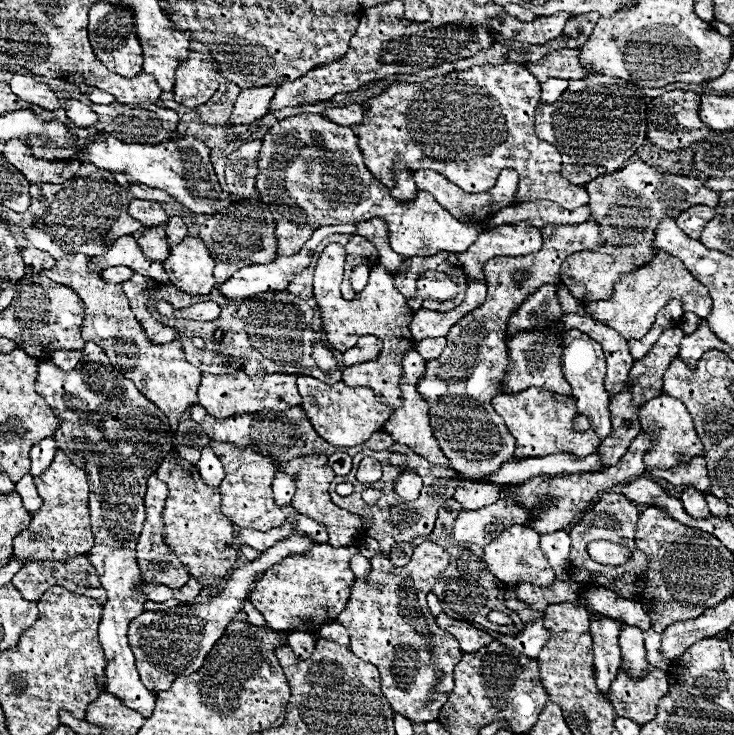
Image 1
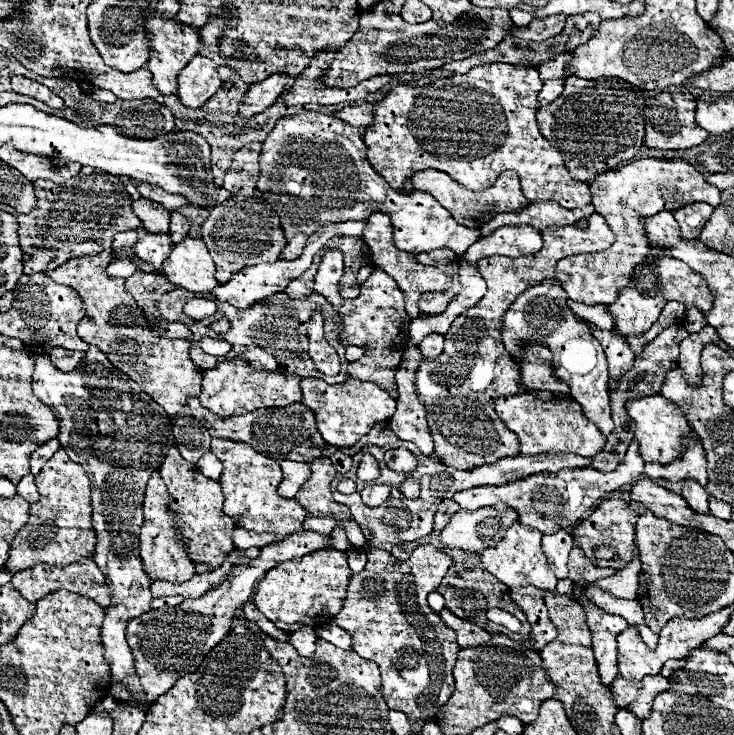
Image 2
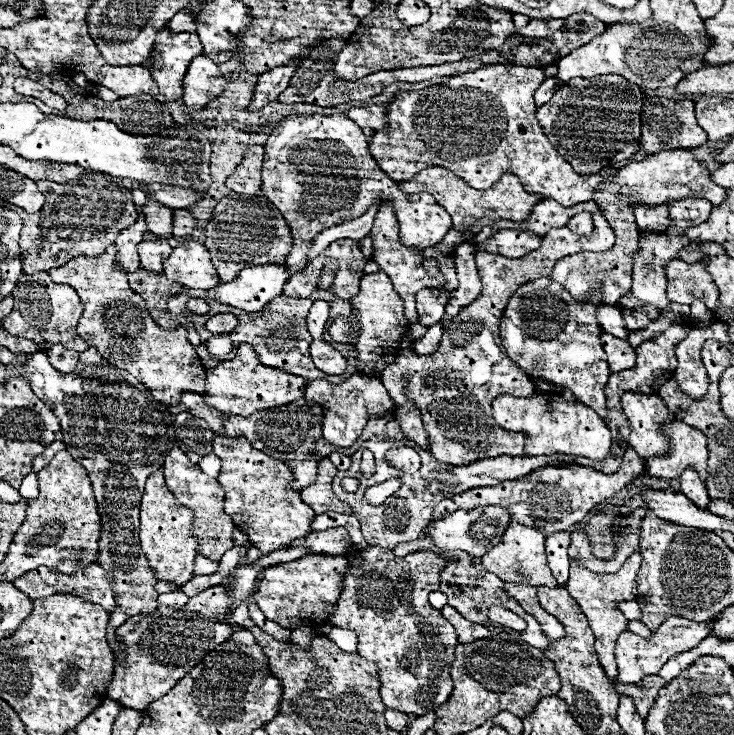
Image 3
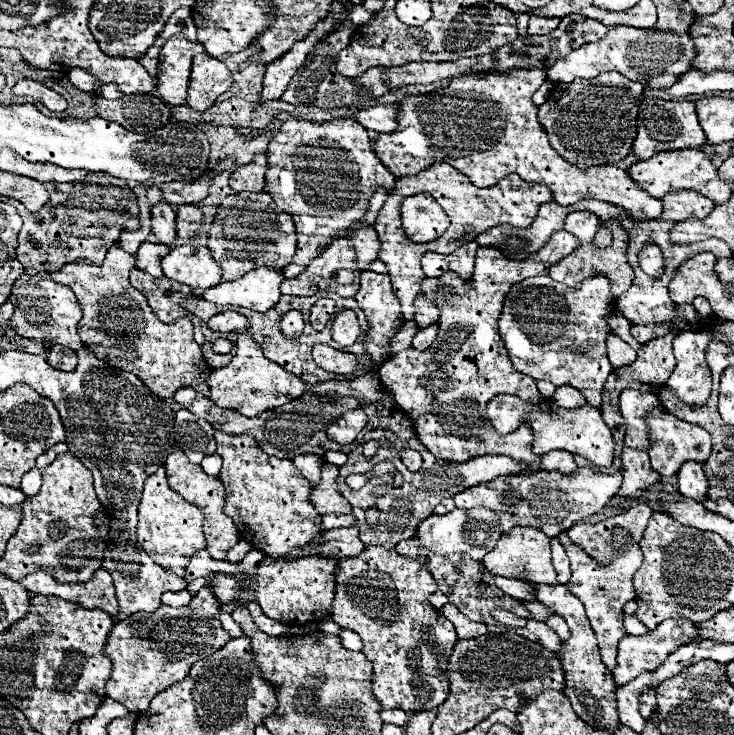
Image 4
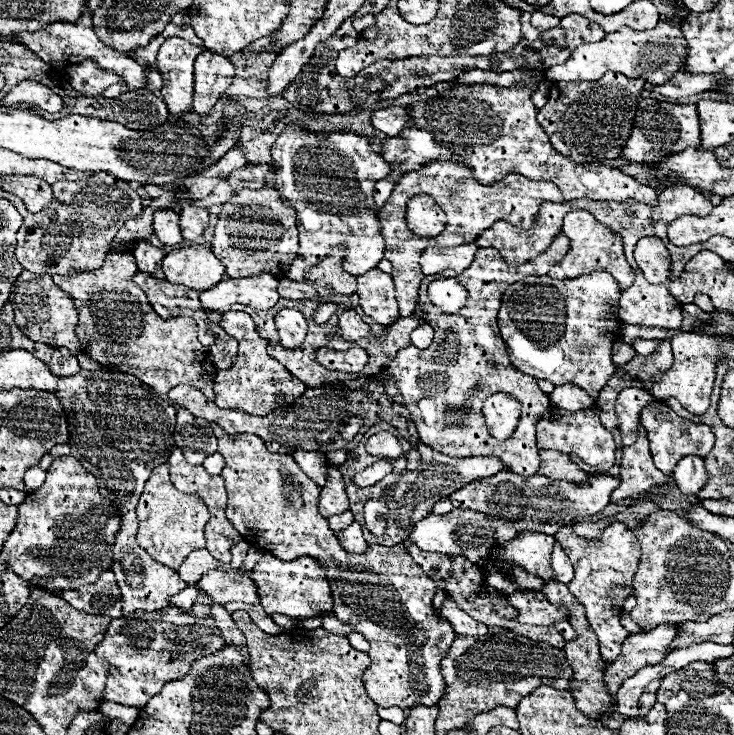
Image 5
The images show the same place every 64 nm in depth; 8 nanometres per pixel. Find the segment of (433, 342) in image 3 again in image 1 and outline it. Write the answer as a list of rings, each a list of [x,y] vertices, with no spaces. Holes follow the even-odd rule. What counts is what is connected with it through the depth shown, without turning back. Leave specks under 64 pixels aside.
[[[424,338],[416,344],[416,350],[426,358],[426,360],[434,360],[442,354],[442,350],[446,348],[446,338]]]

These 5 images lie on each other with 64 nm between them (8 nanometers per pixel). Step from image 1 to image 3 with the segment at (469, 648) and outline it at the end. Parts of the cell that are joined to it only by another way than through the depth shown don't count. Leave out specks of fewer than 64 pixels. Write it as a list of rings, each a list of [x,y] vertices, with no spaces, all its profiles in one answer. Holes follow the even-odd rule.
[[[444,606],[440,612],[442,612],[442,616],[456,628],[456,632],[458,632],[458,642],[460,642],[460,644],[470,644],[470,642],[480,640],[480,638],[486,638],[486,636],[490,634],[486,626],[468,622],[468,620],[462,618],[452,606]]]

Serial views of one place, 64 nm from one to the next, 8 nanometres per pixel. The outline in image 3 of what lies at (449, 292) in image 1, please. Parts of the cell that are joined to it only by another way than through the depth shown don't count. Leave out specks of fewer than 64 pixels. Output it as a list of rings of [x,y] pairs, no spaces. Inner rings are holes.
[[[384,204],[384,206],[378,208],[374,224],[372,224],[372,230],[370,230],[368,236],[372,238],[372,246],[374,246],[372,260],[392,278],[394,290],[404,298],[404,314],[406,314],[406,318],[410,322],[418,320],[418,314],[416,314],[416,294],[420,290],[424,290],[424,288],[440,288],[446,282],[444,275],[440,274],[435,278],[430,278],[423,267],[420,250],[406,248],[406,246],[402,246],[398,242],[398,222],[396,222],[396,216],[394,216],[394,208],[390,204]]]

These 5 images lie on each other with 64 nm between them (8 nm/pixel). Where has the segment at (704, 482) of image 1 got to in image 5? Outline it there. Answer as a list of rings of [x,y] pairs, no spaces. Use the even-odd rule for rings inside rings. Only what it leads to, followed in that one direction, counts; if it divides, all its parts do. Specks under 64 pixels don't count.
[[[654,400],[642,410],[642,426],[648,432],[650,452],[656,468],[666,472],[668,476],[684,456],[706,456],[714,446],[714,434],[710,432],[710,428],[706,428],[706,424],[694,424],[686,418],[676,416],[676,412],[672,412],[662,400]]]

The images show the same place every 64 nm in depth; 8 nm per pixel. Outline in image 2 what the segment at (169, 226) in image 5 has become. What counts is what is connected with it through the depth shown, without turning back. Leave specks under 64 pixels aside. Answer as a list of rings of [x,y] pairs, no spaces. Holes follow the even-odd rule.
[[[140,198],[132,202],[132,212],[142,220],[142,226],[148,232],[168,232],[170,212],[162,208],[162,204],[154,204],[152,200]]]

